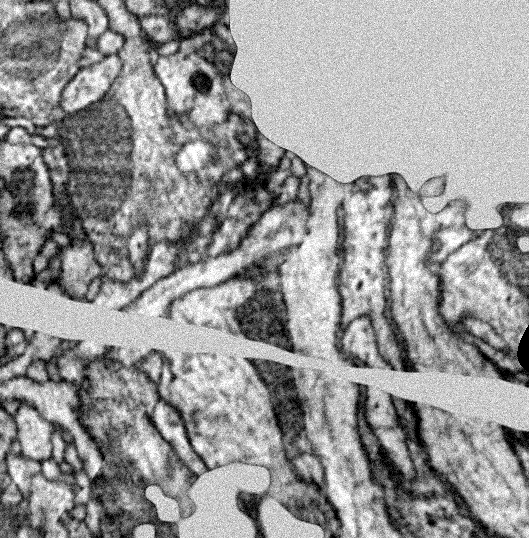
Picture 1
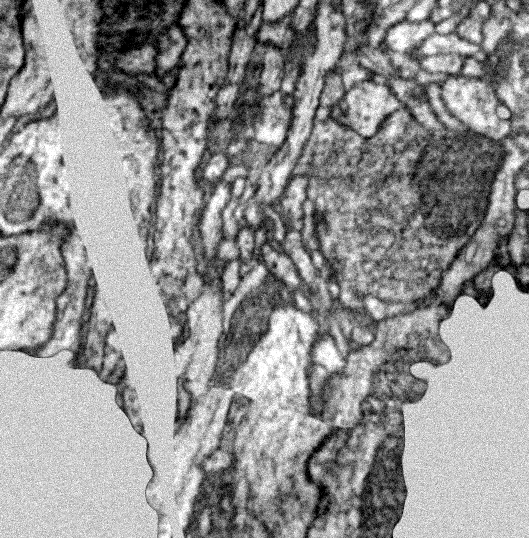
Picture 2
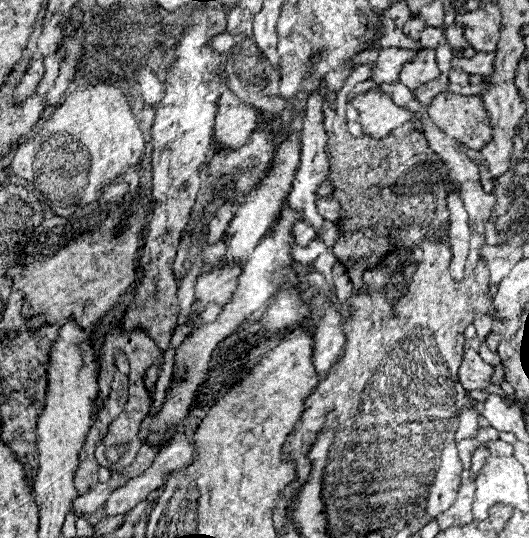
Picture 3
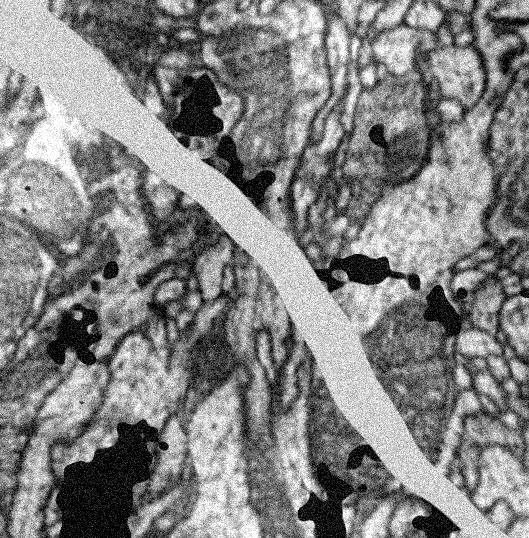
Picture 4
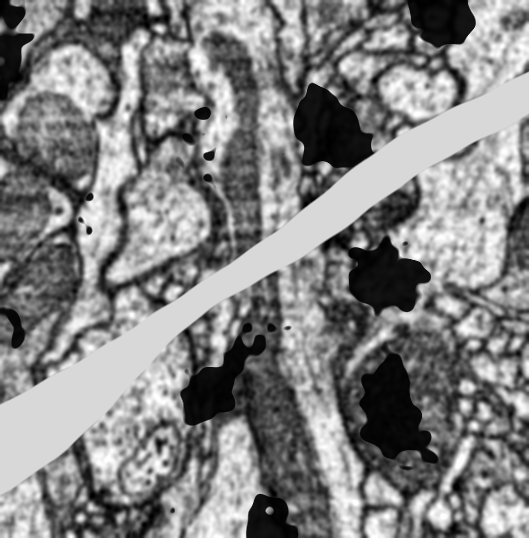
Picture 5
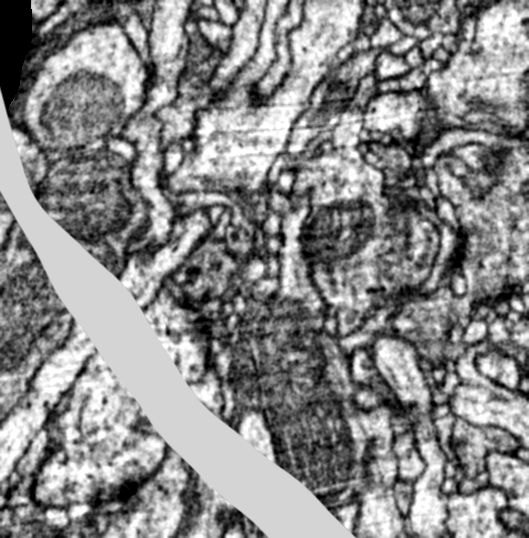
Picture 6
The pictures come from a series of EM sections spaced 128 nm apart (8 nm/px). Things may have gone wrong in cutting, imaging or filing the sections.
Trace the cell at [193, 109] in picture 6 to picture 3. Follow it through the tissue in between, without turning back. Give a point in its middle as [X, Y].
[235, 121]

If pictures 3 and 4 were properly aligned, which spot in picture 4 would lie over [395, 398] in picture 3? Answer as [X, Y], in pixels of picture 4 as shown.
[395, 373]

